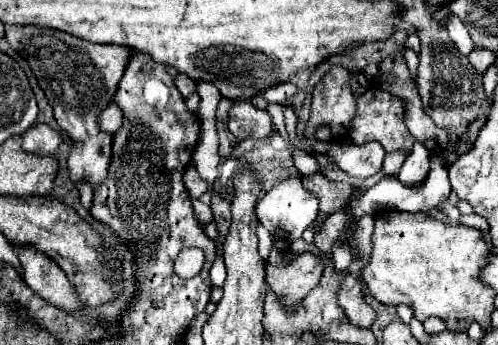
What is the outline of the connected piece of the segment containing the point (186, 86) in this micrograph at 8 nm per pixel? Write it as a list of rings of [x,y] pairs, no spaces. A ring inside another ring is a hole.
[[[177,74],[175,76],[175,86],[183,94],[183,98],[189,98],[189,94],[193,92],[193,80],[187,74]]]

